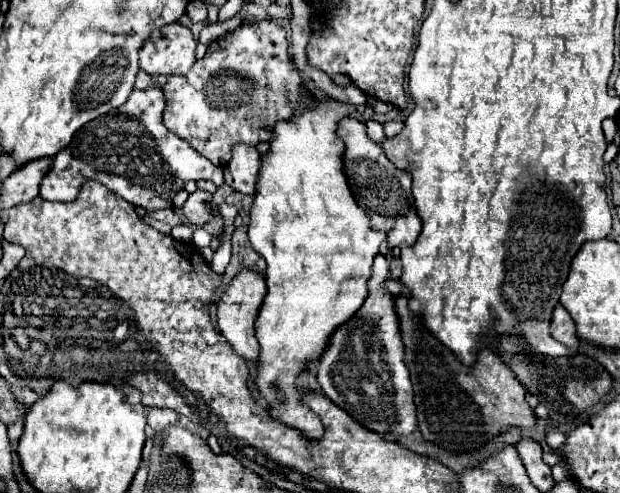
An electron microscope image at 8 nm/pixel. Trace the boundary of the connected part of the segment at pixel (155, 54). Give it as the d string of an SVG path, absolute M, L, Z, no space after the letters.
M172 22L146 40L144 48L140 48L140 70L146 74L182 76L196 62L194 50L196 40L190 28Z

